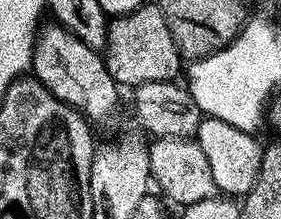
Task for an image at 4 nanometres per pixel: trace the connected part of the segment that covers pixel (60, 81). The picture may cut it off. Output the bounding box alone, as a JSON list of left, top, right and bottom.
[30,23,121,122]

